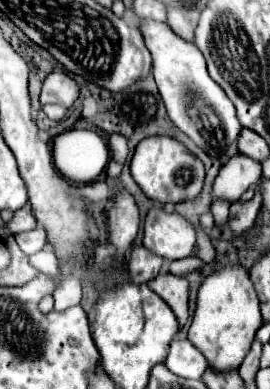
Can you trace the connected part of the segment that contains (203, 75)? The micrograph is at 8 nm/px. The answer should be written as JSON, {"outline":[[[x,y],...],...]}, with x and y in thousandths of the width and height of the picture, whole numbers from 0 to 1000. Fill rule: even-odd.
{"outline":[[[519,51],[519,82],[533,93],[541,123],[563,139],[563,180],[615,267],[630,308],[696,344],[726,375],[741,375],[763,396],[815,406],[852,370],[874,365],[889,344],[889,314],[874,303],[874,283],[830,231],[770,201],[756,144],[741,139],[719,108],[689,108],[652,93],[615,57],[548,57]]]}

